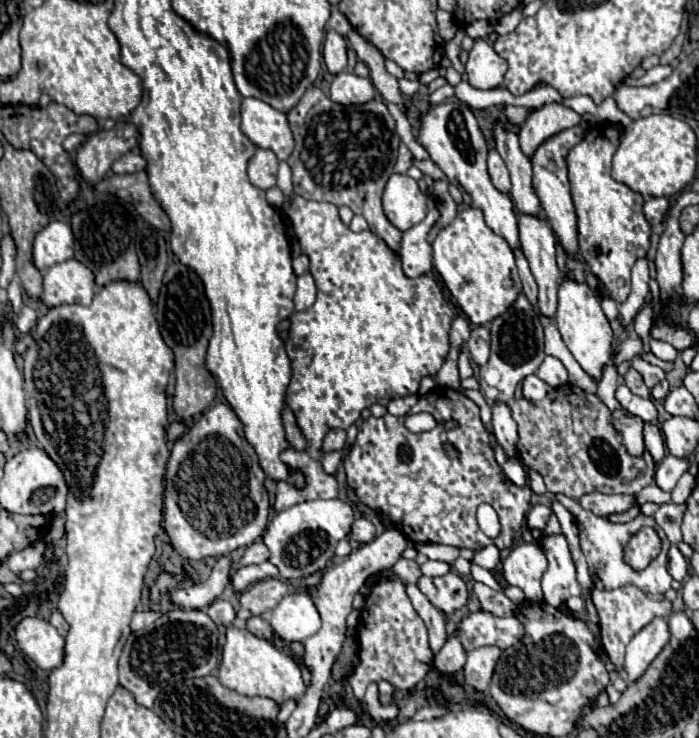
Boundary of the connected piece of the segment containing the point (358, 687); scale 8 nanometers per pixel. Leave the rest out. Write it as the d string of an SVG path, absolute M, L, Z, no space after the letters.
M381 578L377 580L377 584L371 586L371 592L361 612L357 634L359 666L349 678L349 684L359 704L363 702L365 688L369 682L391 680L391 684L397 686L397 690L407 692L417 682L421 682L433 666L433 654L427 644L427 630L407 596L405 582L399 578Z

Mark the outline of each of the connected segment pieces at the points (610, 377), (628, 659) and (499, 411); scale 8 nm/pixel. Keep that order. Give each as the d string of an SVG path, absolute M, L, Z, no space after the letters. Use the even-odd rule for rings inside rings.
M607 366L603 370L603 378L599 380L597 396L605 402L605 406L609 410L623 410L619 400L615 398L615 390L617 390L617 370L615 370L615 366Z
M655 618L651 626L645 626L635 638L627 644L625 652L625 672L627 672L627 684L637 682L645 670L651 666L651 662L657 658L657 654L663 650L663 646L669 642L669 630L665 618Z
M495 402L493 406L493 432L497 442L503 446L507 456L517 454L515 438L517 438L517 422L511 416L511 410L505 402Z

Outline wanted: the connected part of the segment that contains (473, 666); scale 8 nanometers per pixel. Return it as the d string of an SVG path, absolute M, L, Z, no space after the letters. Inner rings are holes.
M483 646L479 650L473 650L467 654L467 664L463 668L463 680L473 690L485 694L489 690L489 682L493 676L493 668L499 660L501 650L495 650L495 646Z

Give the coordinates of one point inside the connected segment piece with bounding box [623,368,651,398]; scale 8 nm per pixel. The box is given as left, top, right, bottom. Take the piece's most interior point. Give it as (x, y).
(633, 379)

